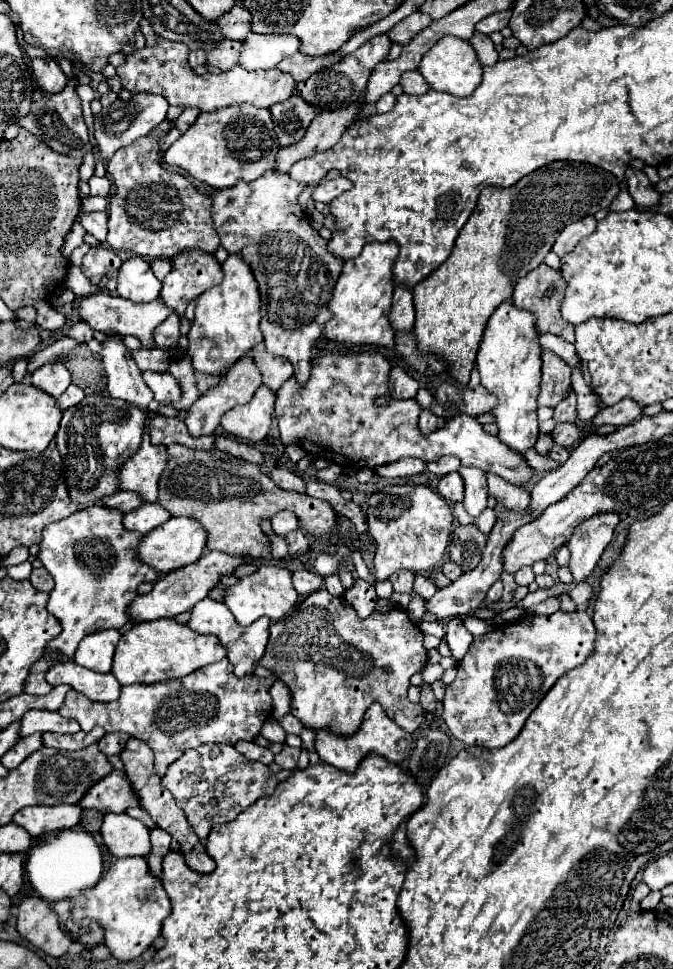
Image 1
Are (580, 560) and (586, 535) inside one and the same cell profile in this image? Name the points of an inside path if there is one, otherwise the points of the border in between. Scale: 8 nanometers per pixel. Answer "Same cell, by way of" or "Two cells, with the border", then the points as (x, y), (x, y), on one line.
Same cell, by way of (579, 559)

